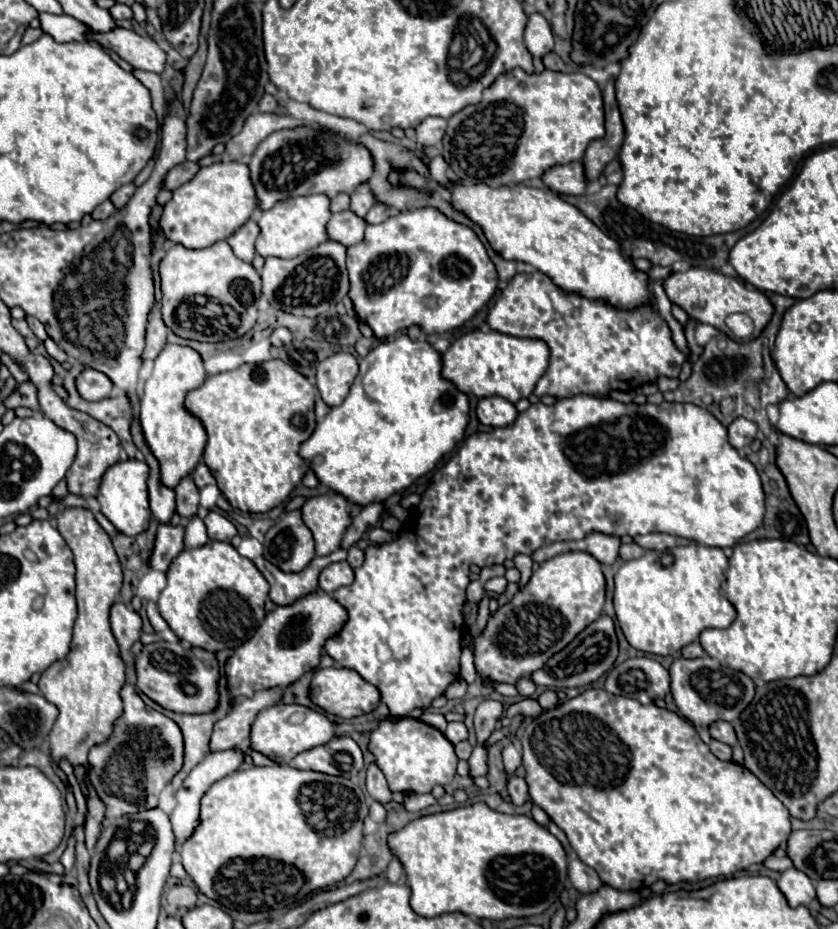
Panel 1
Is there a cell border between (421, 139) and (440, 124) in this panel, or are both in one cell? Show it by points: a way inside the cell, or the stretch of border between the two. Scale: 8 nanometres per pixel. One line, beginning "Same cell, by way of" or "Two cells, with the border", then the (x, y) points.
Same cell, by way of (435, 124)

